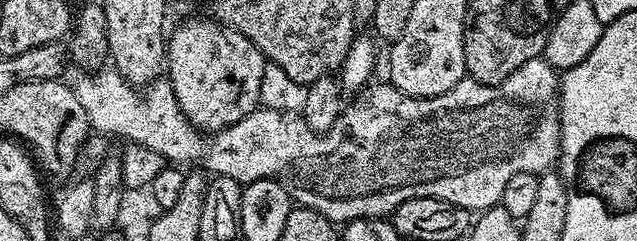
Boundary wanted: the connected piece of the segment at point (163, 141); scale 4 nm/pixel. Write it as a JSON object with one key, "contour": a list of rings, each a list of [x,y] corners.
{"contour":[[[544,57],[533,58],[525,62],[516,72],[509,74],[500,84],[489,86],[488,84],[480,84],[476,79],[469,76],[460,80],[460,84],[456,84],[456,88],[451,90],[443,90],[435,93],[433,96],[415,96],[413,93],[398,90],[395,86],[383,84],[383,86],[371,85],[369,89],[361,95],[355,106],[350,106],[341,111],[338,119],[332,124],[329,131],[326,133],[315,133],[309,127],[306,119],[294,112],[283,112],[280,110],[267,110],[259,108],[252,111],[248,116],[244,116],[239,122],[233,122],[227,126],[225,130],[220,130],[211,133],[209,136],[204,136],[203,131],[184,116],[184,112],[180,108],[180,104],[176,100],[176,92],[172,88],[172,84],[168,80],[159,80],[150,83],[145,87],[144,92],[139,92],[130,83],[125,82],[117,70],[113,68],[99,68],[93,72],[82,76],[79,82],[73,83],[76,96],[80,100],[80,104],[84,104],[84,112],[90,117],[91,127],[95,131],[98,130],[102,134],[119,134],[120,137],[126,138],[127,143],[135,142],[144,148],[152,148],[152,152],[160,152],[164,155],[167,163],[183,164],[182,162],[202,162],[201,169],[209,172],[211,175],[217,176],[223,174],[232,180],[241,182],[255,182],[261,178],[273,178],[290,193],[291,199],[298,206],[306,206],[309,210],[320,212],[329,222],[335,224],[345,224],[355,222],[361,218],[382,218],[383,216],[393,215],[394,209],[400,204],[404,204],[404,200],[412,200],[413,198],[435,198],[436,200],[448,200],[448,204],[456,204],[460,208],[471,212],[483,212],[497,207],[504,196],[504,188],[508,185],[508,180],[512,180],[512,176],[517,176],[519,172],[532,172],[536,175],[541,175],[543,172],[549,171],[551,167],[558,161],[560,153],[560,140],[562,139],[562,125],[560,124],[560,116],[558,115],[558,99],[560,97],[560,78],[556,73],[555,67],[550,66]]]}

